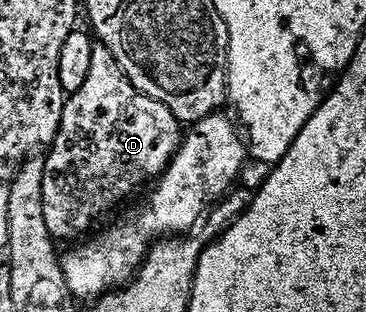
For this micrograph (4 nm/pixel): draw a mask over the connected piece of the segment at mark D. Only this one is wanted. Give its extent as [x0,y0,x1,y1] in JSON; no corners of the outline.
[42,44,182,239]

